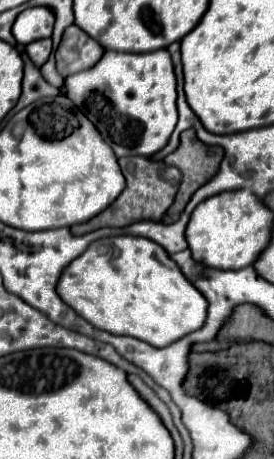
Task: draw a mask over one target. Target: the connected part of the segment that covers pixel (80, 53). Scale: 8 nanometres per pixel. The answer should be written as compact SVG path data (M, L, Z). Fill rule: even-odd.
M71 25L65 29L63 39L55 51L57 71L63 79L67 79L73 73L91 69L103 57L103 53L105 49L95 39L91 39L77 25Z

